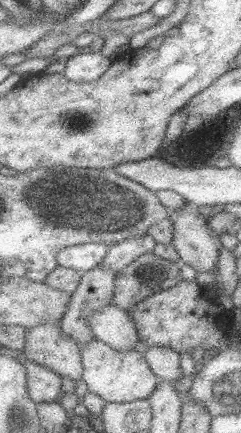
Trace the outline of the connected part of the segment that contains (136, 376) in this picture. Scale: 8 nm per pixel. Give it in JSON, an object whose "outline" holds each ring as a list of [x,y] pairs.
{"outline":[[[95,339],[82,346],[84,364],[84,382],[90,391],[101,396],[108,402],[131,402],[145,400],[154,395],[161,379],[153,372],[144,353],[136,348],[118,350],[117,348]]]}

